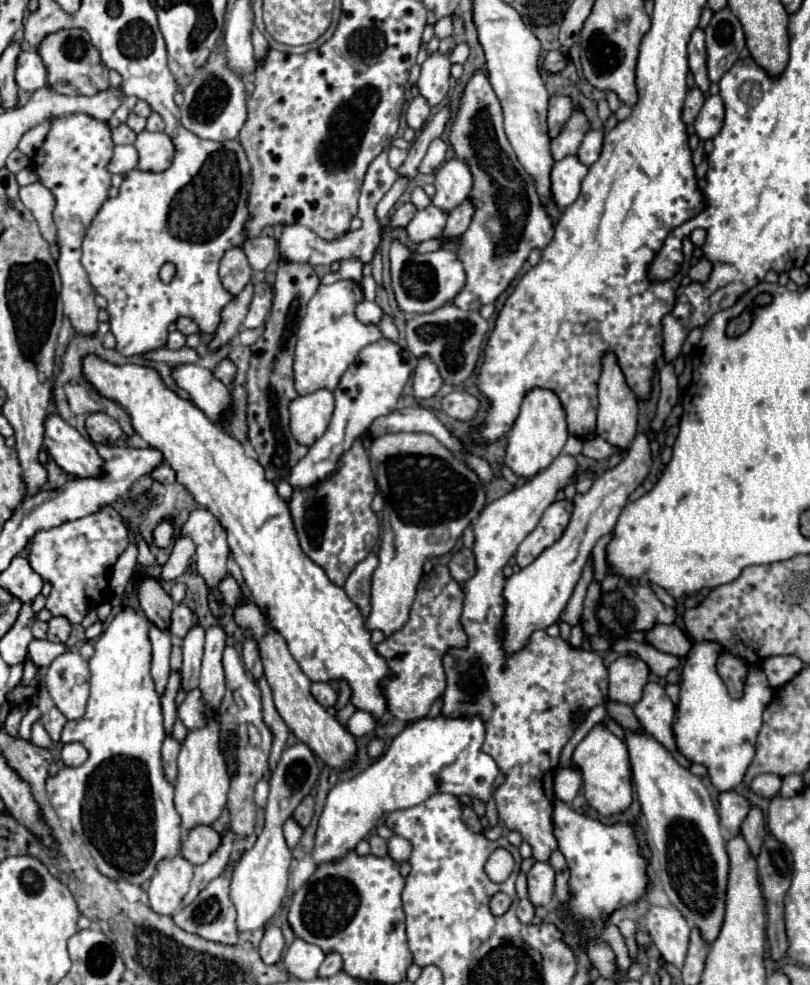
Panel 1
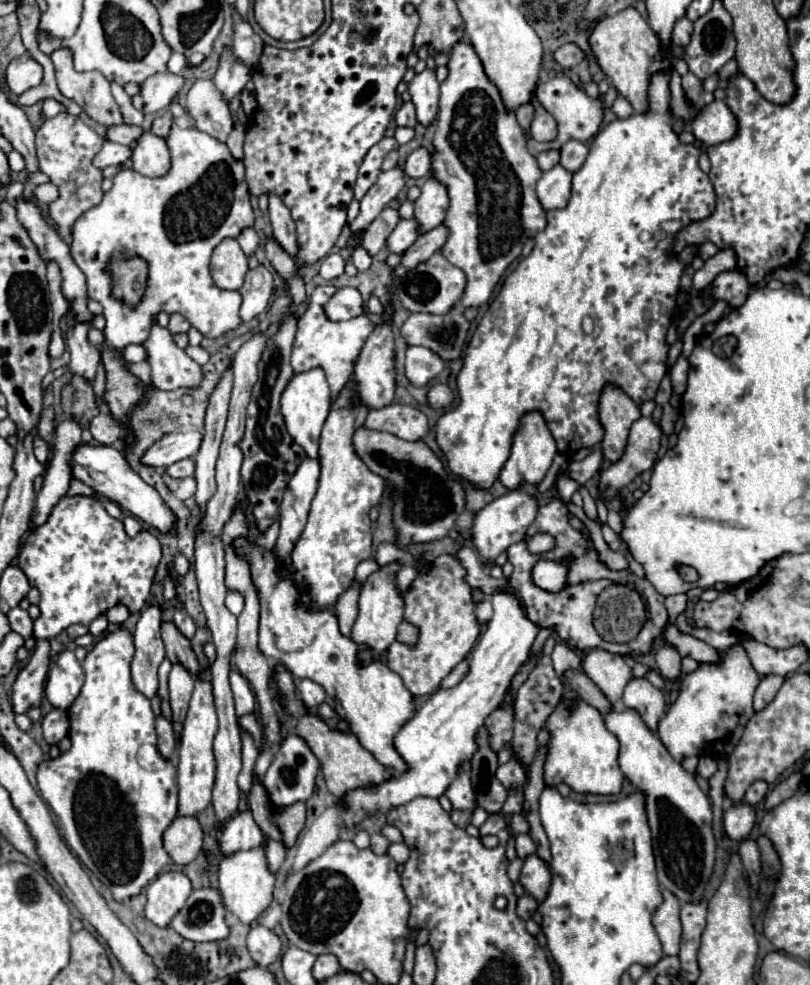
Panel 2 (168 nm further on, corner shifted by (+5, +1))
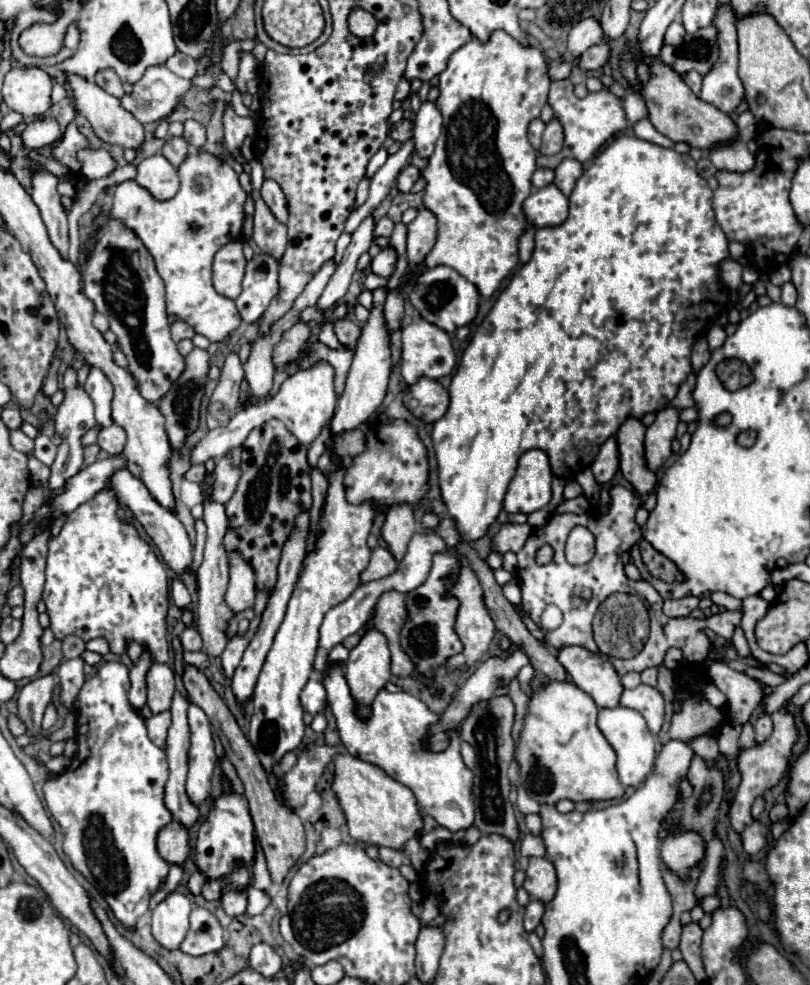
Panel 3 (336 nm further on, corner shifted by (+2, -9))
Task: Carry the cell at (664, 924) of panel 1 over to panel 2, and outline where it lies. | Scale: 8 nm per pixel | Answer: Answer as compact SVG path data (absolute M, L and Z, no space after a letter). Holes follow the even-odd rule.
M662 890L662 896L664 896L664 902L656 908L656 912L652 916L652 924L660 936L664 954L666 956L678 956L680 934L682 934L680 902L668 890Z

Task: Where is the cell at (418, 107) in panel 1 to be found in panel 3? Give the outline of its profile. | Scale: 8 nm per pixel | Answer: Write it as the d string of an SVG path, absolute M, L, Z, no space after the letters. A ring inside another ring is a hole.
M399 120L397 124L391 126L389 136L391 136L393 140L397 140L397 142L409 140L409 138L413 136L413 122L411 122L411 120Z

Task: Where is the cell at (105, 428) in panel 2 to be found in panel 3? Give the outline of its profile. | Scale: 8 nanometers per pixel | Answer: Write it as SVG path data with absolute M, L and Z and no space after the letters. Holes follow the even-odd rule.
M113 424L109 428L101 428L99 436L97 436L97 444L107 452L107 454L121 454L125 448L125 440L127 434L121 426Z

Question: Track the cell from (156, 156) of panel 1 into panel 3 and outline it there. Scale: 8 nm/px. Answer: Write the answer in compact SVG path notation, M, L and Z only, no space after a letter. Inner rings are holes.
M161 154L145 158L141 164L137 164L135 182L143 186L155 200L169 200L179 190L177 170Z

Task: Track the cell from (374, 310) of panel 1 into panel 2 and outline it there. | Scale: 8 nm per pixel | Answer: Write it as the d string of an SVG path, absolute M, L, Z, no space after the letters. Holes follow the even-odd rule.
M340 288L324 306L324 312L330 320L350 320L364 314L366 306L356 288Z

